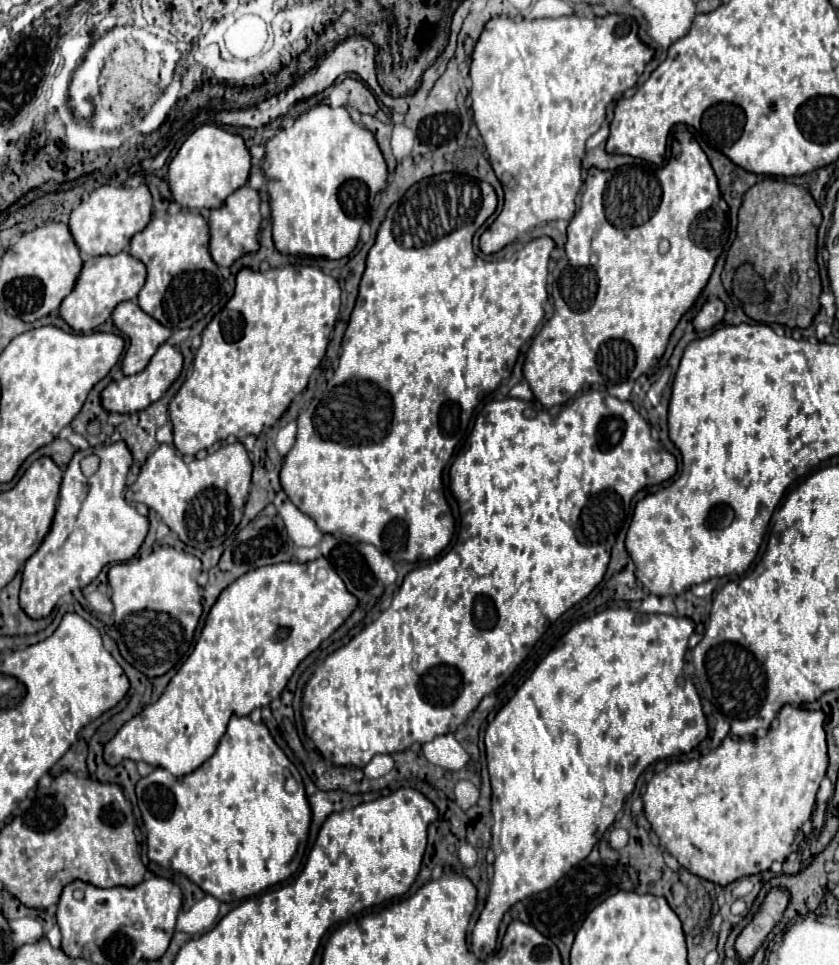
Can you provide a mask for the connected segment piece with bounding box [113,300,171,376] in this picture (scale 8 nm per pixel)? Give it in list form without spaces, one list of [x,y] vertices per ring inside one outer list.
[[[133,300],[121,302],[115,308],[113,322],[129,338],[129,348],[123,358],[123,372],[127,376],[139,374],[149,364],[157,348],[171,338],[171,330],[145,314]]]

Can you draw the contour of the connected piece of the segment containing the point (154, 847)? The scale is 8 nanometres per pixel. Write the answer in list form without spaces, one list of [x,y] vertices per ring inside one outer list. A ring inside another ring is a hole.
[[[233,716],[217,752],[195,772],[173,778],[167,770],[155,768],[137,782],[137,804],[147,828],[149,860],[183,872],[203,892],[221,902],[239,902],[285,882],[301,866],[301,844],[307,844],[311,808],[303,784],[295,794],[285,792],[285,768],[291,762],[275,744],[265,724],[253,724],[249,716]]]

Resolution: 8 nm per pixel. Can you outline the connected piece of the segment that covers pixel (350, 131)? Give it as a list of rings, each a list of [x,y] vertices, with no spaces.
[[[313,106],[309,112],[305,112],[303,116],[299,116],[293,126],[289,128],[283,128],[275,138],[271,138],[267,144],[265,144],[265,158],[269,162],[269,168],[265,170],[265,178],[269,176],[269,182],[267,182],[267,192],[269,192],[269,202],[271,202],[271,216],[273,216],[273,240],[275,240],[275,248],[281,252],[281,254],[289,254],[289,256],[313,256],[313,258],[331,258],[331,260],[341,260],[345,256],[349,256],[357,242],[359,242],[359,232],[361,232],[361,226],[365,224],[367,216],[369,216],[369,210],[371,206],[375,204],[375,196],[381,194],[385,188],[387,188],[387,178],[389,178],[389,170],[387,170],[387,162],[379,150],[379,144],[373,136],[371,130],[367,130],[365,126],[361,124],[355,124],[351,118],[349,118],[349,112],[341,106],[341,108],[331,108],[331,106]]]

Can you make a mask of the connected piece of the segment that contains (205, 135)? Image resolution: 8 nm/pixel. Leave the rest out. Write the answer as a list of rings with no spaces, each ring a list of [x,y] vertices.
[[[215,124],[197,128],[179,148],[169,164],[169,188],[183,208],[221,208],[229,194],[247,184],[251,154],[239,134],[231,134]]]

